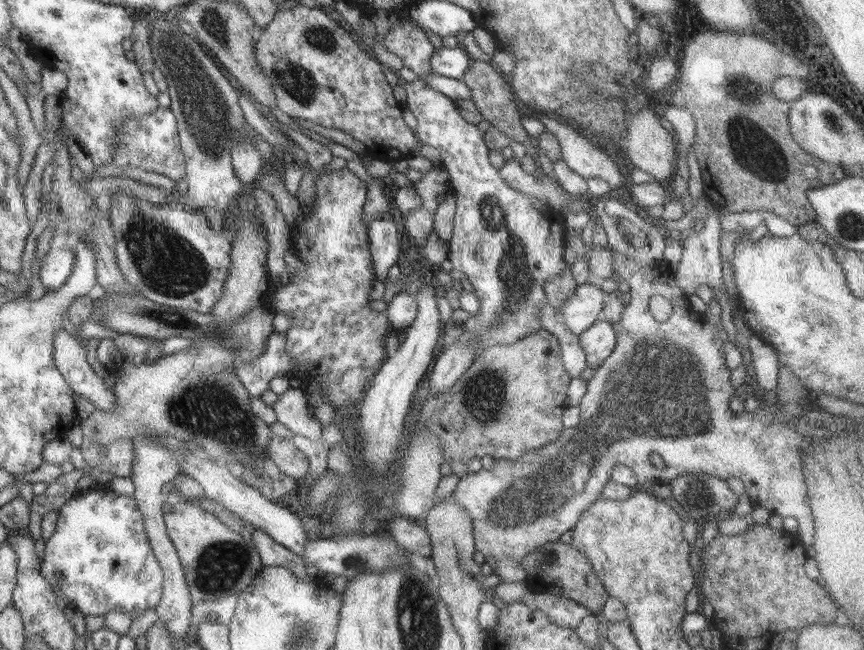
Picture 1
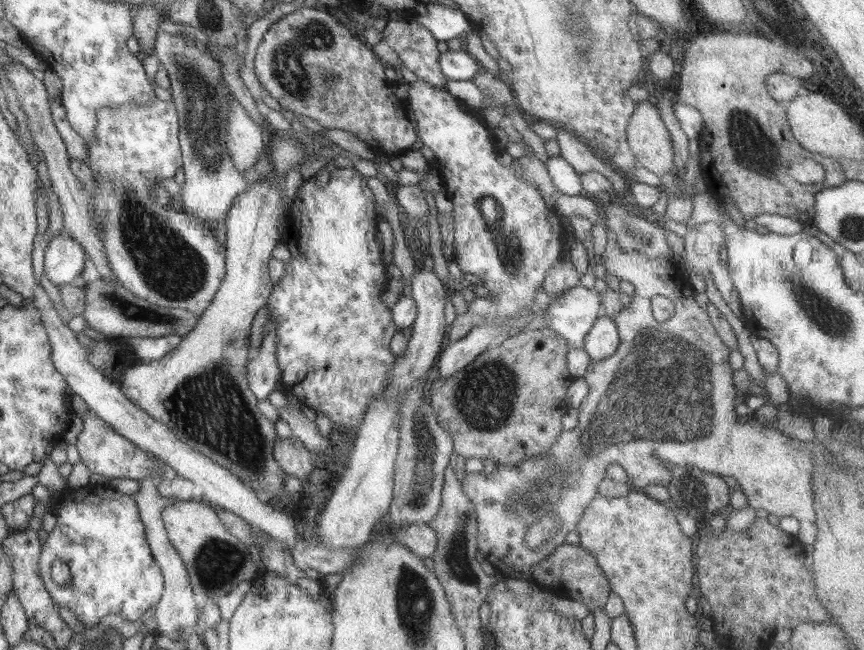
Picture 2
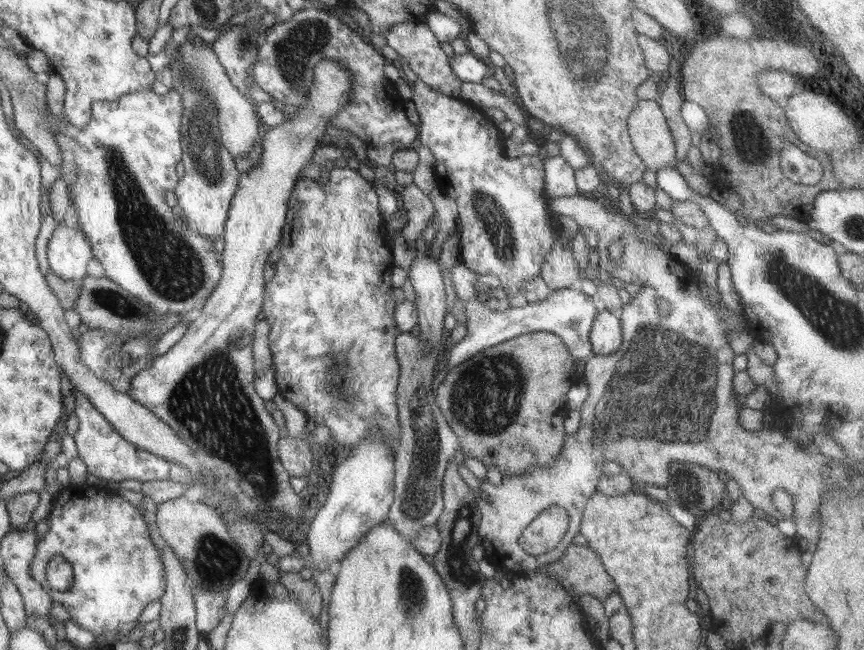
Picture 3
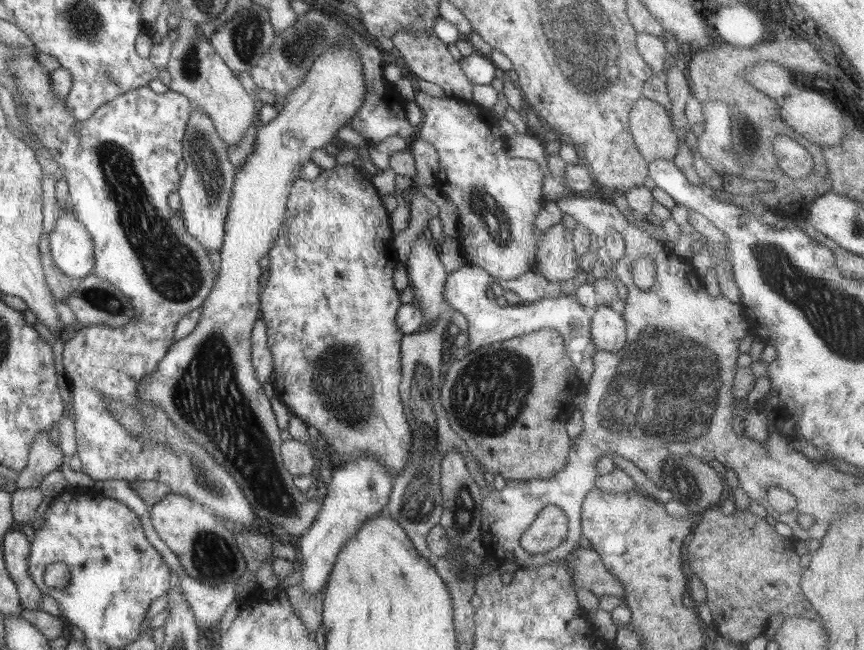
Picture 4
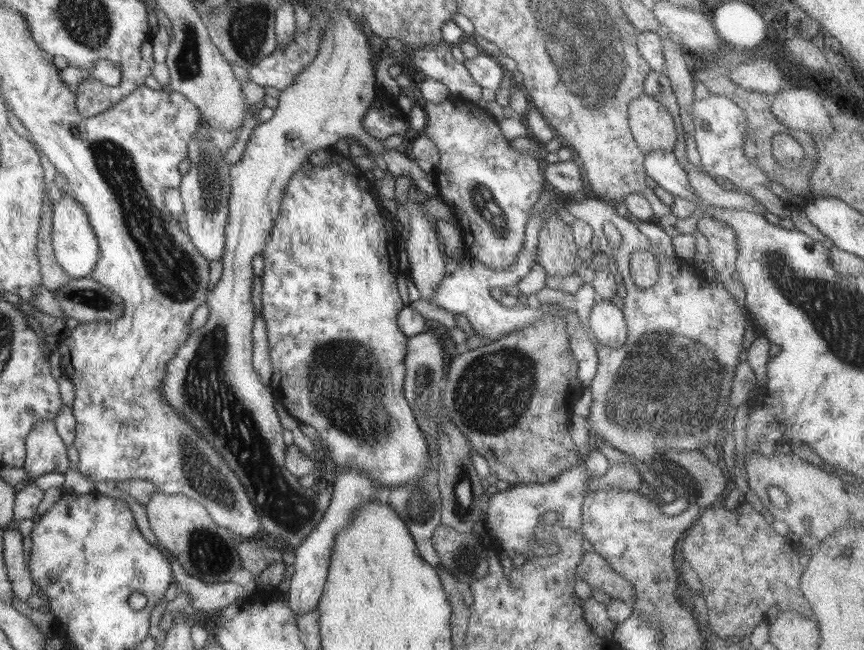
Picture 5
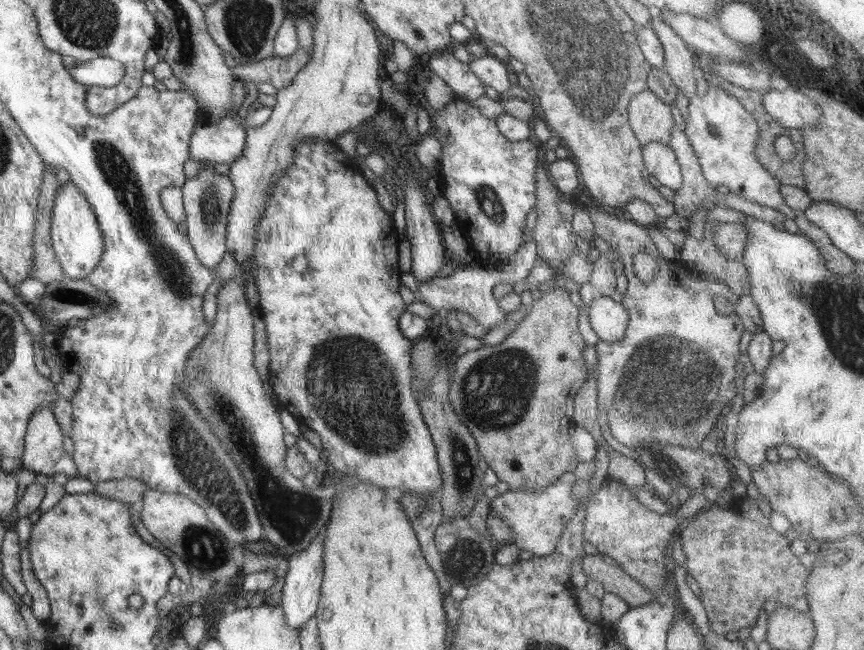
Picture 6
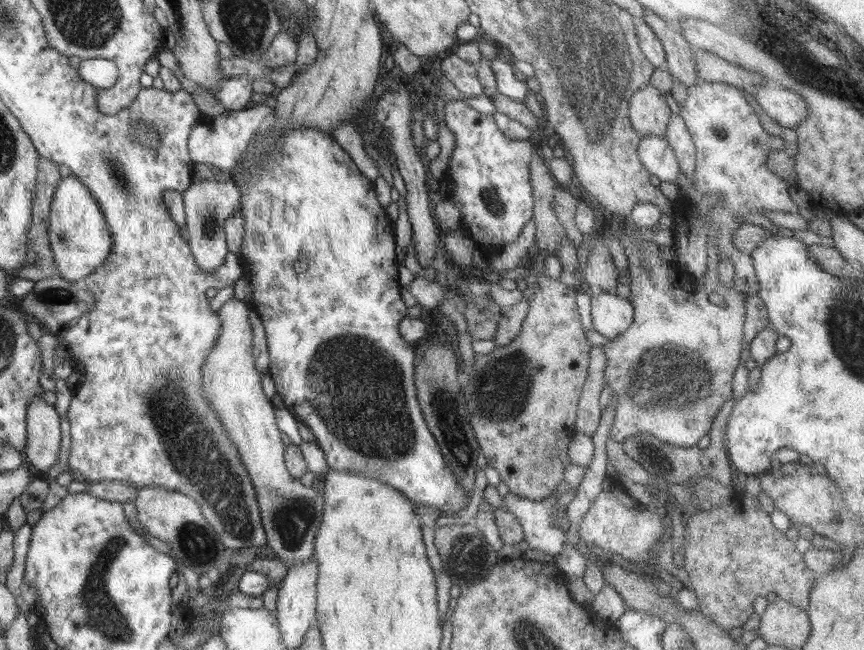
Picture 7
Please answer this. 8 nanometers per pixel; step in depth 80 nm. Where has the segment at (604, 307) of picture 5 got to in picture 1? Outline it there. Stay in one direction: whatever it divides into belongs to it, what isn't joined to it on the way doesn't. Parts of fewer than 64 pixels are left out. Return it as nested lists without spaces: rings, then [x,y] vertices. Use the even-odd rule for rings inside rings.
[[[603,318],[579,334],[579,345],[585,352],[589,368],[598,368],[612,354],[617,343],[617,335],[613,324]]]

